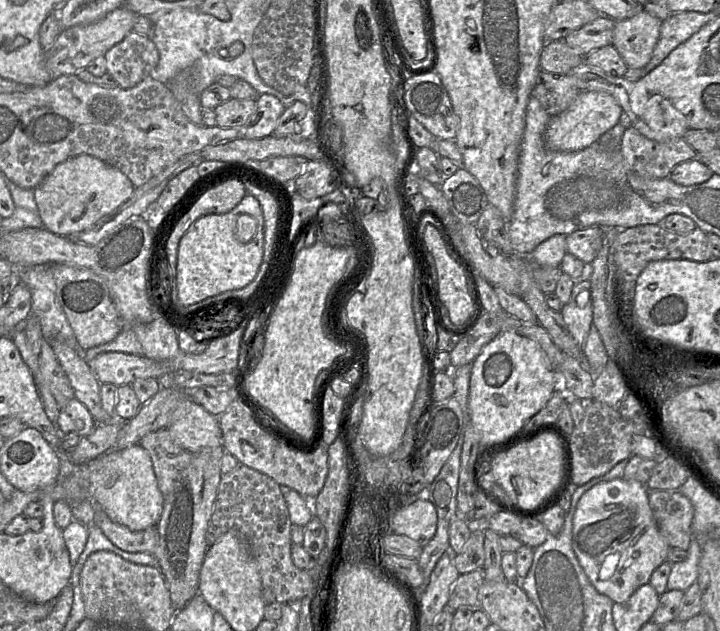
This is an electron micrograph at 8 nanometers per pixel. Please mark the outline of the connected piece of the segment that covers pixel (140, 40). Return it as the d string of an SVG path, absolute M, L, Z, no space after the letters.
M132 31L106 52L105 60L117 86L130 89L156 68L159 52L151 38Z

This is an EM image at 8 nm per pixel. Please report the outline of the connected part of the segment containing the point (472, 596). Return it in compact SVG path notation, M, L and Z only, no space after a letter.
M483 568L460 574L450 590L447 603L449 610L456 611L461 606L480 608L478 591L484 582Z

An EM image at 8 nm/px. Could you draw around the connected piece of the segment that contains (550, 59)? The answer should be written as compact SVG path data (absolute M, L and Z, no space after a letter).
M564 39L547 41L540 55L541 70L569 75L584 57L567 45Z

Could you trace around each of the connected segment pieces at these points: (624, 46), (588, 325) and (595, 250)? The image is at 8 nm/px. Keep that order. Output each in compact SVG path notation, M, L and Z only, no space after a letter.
M645 10L631 18L615 20L612 45L628 68L643 69L649 63L661 23Z
M589 280L575 281L570 300L560 312L577 344L583 346L593 327L593 305Z
M592 226L576 230L566 236L567 253L586 263L591 263L604 245L604 228Z

